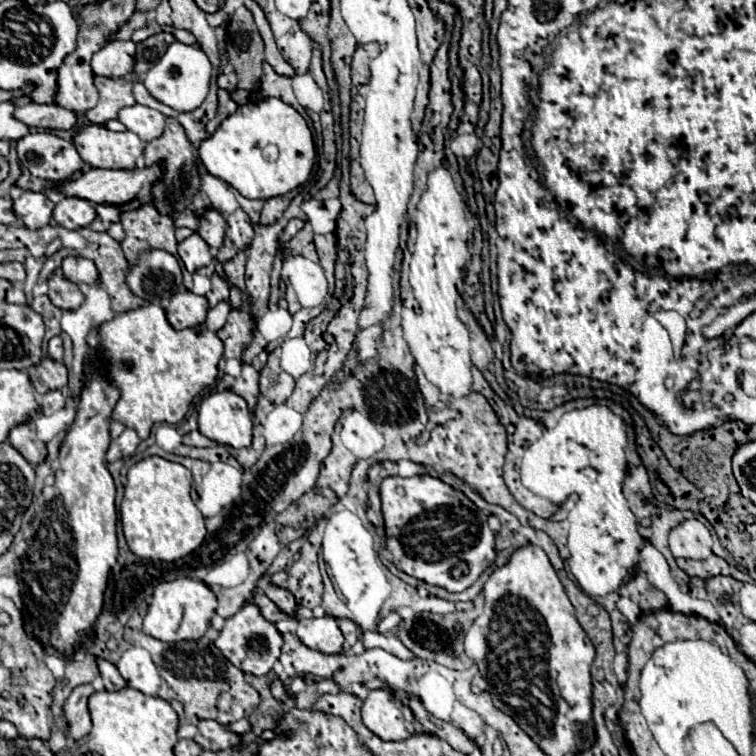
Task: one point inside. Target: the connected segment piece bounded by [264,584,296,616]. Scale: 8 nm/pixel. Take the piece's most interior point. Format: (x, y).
(282, 598)

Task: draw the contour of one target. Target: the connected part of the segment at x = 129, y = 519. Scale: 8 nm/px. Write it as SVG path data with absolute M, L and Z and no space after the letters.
M150 456L128 470L120 520L130 550L140 558L172 562L196 550L206 536L205 518L190 498L192 474L182 464Z

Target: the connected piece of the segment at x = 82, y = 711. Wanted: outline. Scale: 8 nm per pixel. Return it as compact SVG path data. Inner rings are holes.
M90 684L78 686L78 688L72 690L68 700L64 702L64 718L66 718L66 724L68 724L66 738L80 740L90 732L92 722L90 722L90 716L88 716L86 702L88 702L88 696L92 692L94 692L94 688Z

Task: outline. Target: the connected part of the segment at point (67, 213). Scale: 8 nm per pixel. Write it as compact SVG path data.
M64 198L54 206L52 218L64 228L84 228L96 218L94 204L82 198Z

